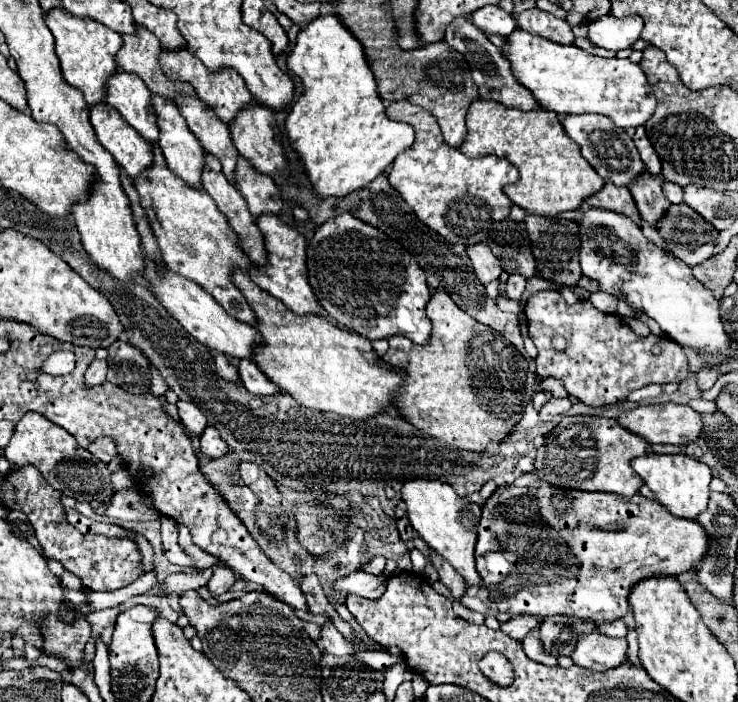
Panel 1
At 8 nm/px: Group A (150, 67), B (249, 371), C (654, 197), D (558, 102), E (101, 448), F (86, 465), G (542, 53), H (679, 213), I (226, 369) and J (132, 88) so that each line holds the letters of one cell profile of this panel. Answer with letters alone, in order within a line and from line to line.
A
B
C
D G
E
F
H
I
J

